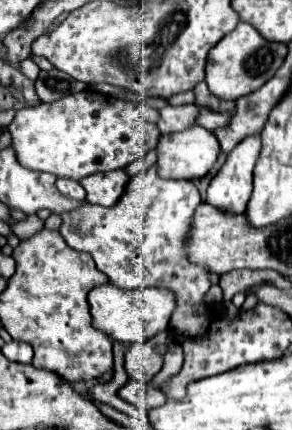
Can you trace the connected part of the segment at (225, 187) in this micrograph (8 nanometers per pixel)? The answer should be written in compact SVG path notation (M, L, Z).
M251 134L229 152L225 164L209 184L207 202L211 206L235 214L245 210L253 190L253 168L259 158L259 150L261 136Z

